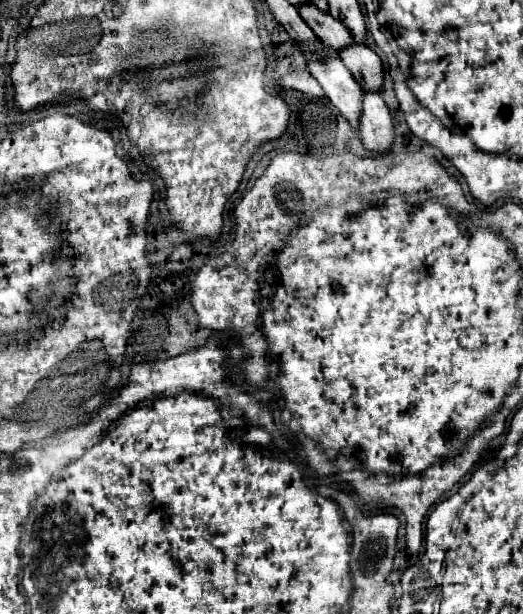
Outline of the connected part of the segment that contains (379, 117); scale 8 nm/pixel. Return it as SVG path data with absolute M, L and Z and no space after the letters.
M364 92L364 112L360 116L360 140L364 144L364 148L372 154L378 156L378 152L390 152L392 144L394 144L394 126L392 126L392 118L388 112L388 106L384 104L380 94L374 92Z

